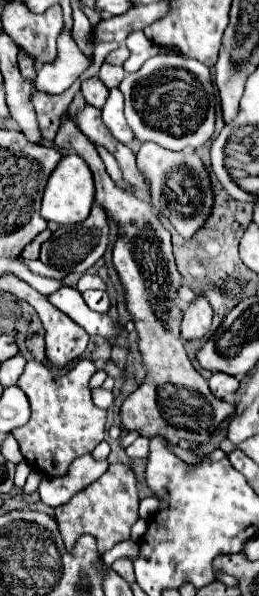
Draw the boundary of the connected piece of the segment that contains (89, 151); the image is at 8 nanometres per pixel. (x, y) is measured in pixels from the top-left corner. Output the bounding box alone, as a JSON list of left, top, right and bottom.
[54,115,236,443]

